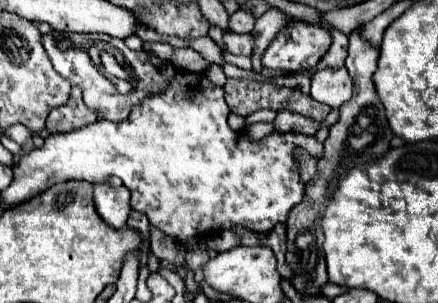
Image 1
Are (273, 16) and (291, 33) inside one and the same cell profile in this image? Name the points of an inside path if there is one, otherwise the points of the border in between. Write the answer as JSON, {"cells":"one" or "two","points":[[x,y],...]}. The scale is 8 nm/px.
{"cells":"two","points":[[263,67],[261,63],[262,54],[264,54],[265,49],[272,42],[273,37],[276,37],[276,34],[287,24],[287,19],[290,18]]}

